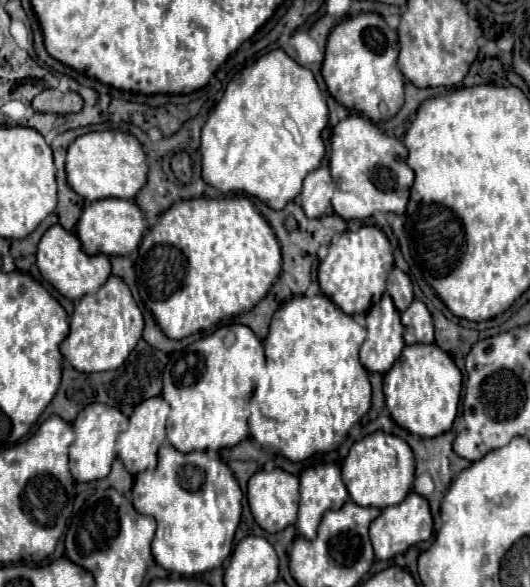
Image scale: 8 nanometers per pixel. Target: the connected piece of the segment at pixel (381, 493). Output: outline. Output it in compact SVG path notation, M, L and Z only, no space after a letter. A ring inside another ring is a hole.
M373 432L369 438L355 442L343 462L343 480L349 496L361 506L393 506L399 504L409 492L415 476L415 458L409 444L393 434Z

